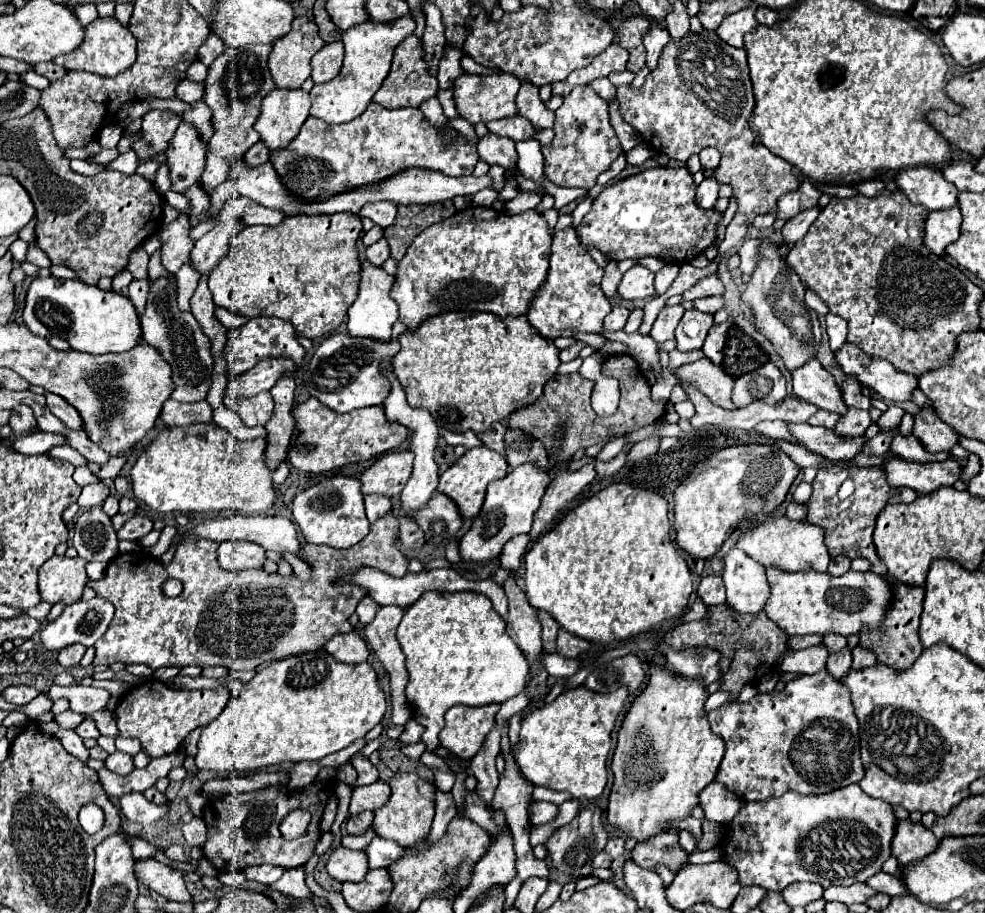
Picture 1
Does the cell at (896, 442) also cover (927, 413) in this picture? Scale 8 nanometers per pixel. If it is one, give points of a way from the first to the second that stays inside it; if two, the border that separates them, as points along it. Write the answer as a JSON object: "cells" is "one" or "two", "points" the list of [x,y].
{"cells":"two","points":[[913,432],[918,436],[919,441],[927,448],[929,453],[950,452]]}

